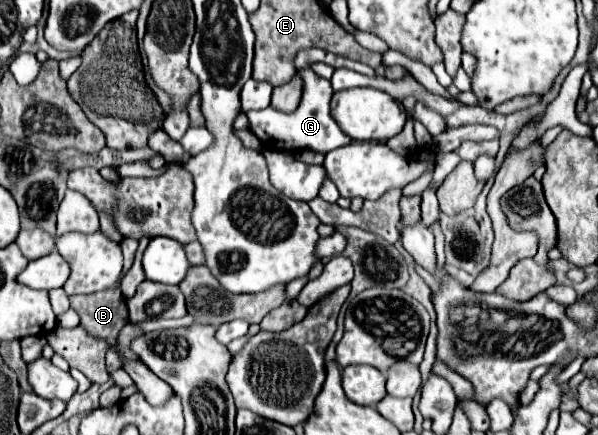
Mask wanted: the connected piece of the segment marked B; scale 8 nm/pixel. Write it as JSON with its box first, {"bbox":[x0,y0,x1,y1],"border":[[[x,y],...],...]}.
{"bbox":[71,288,129,350],"border":[[[119,288],[103,290],[99,294],[73,296],[71,308],[79,314],[79,326],[97,340],[105,340],[113,350],[117,346],[119,330],[129,322],[127,302]]]}

